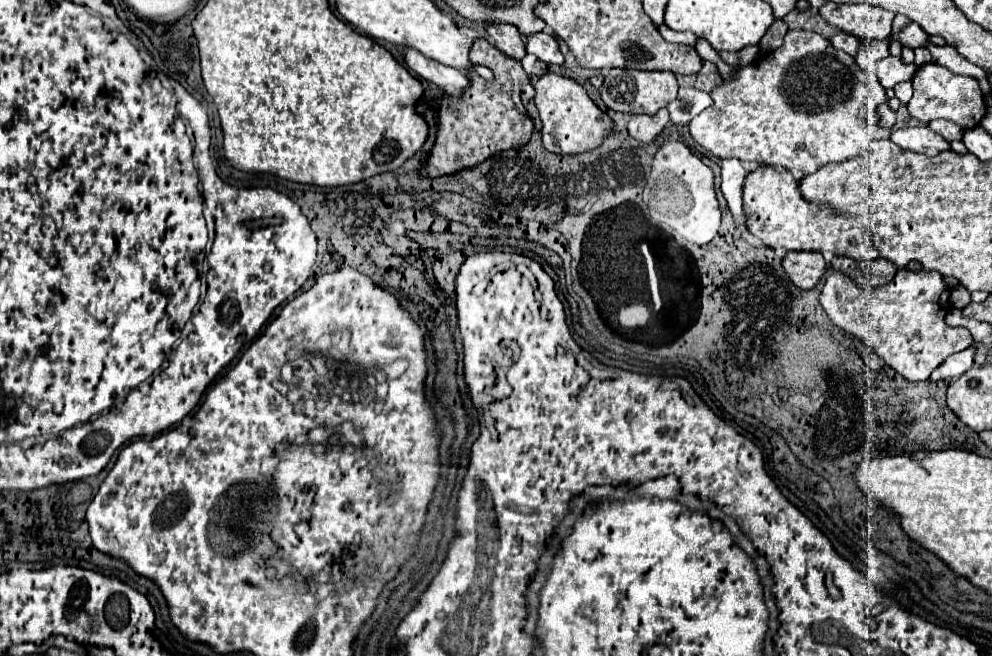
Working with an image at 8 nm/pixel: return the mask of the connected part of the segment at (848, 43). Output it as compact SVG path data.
M846 32L834 34L834 36L830 38L830 44L832 44L834 48L838 48L838 50L850 54L850 56L856 56L856 54L858 54L858 40L856 40L854 36L846 34Z

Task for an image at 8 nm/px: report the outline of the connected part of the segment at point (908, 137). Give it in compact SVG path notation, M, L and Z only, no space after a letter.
M916 126L916 128L904 128L904 130L894 130L890 140L898 144L902 150L912 150L912 152L922 152L928 156L934 156L938 152L950 150L950 142L946 142L940 134L932 132L928 126Z

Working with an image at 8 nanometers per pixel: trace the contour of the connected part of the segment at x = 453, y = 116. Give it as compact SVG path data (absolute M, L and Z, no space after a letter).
M484 38L472 42L470 62L472 66L480 64L490 68L494 72L494 80L486 82L482 80L482 76L470 74L468 70L464 74L470 80L470 86L464 92L460 92L458 96L440 96L434 102L430 102L430 108L436 110L438 132L432 150L418 172L422 178L450 176L460 170L474 168L482 160L494 156L496 152L526 146L526 142L532 136L534 124L520 100L522 88L530 82L522 64L518 60L504 56L496 46L492 46Z

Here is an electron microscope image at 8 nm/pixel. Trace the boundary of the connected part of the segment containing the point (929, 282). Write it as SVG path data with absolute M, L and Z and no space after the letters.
M902 268L890 284L876 288L876 292L866 292L846 274L832 272L822 288L820 304L840 330L860 338L906 380L922 382L928 380L950 354L966 350L974 344L972 334L966 328L950 328L944 322L950 308L948 298L950 288L944 284L942 274L924 270L910 272Z

